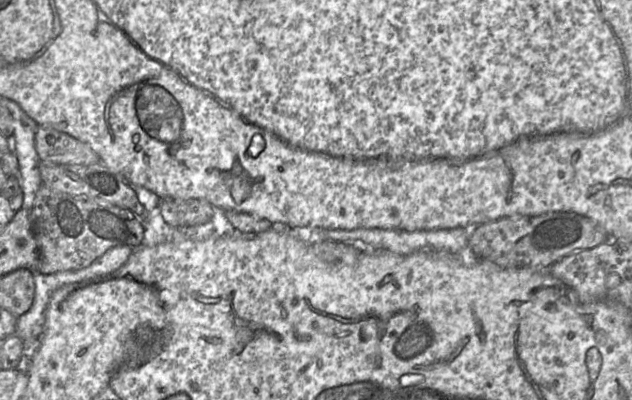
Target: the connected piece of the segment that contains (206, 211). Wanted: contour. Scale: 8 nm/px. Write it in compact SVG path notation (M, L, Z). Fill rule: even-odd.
M160 198L159 208L167 224L174 227L188 227L209 222L216 207L204 199Z

